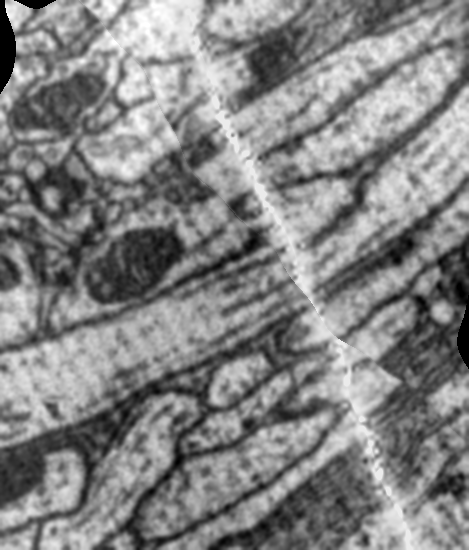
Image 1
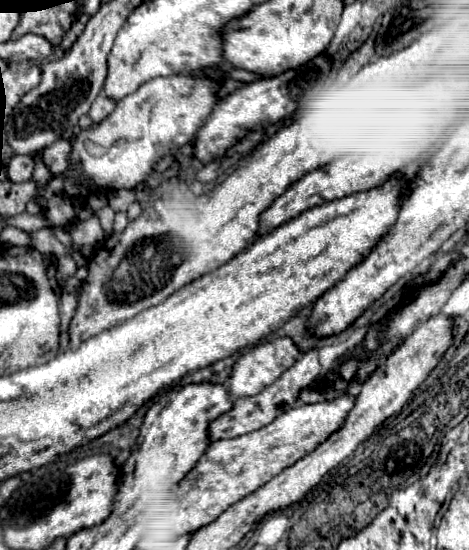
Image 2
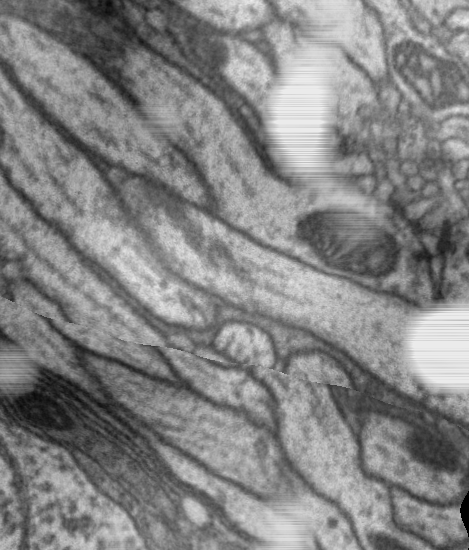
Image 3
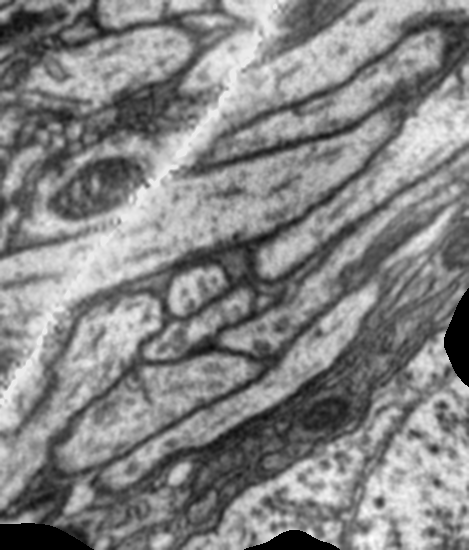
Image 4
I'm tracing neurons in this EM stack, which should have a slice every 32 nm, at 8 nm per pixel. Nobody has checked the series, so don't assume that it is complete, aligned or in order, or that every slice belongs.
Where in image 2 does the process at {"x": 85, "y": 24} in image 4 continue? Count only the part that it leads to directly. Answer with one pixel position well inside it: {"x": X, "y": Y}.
{"x": 100, "y": 110}

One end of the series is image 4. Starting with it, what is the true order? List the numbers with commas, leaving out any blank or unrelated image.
4, 2, 1, 3

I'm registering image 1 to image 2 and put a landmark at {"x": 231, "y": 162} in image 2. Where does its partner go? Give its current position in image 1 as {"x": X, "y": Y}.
{"x": 208, "y": 147}

